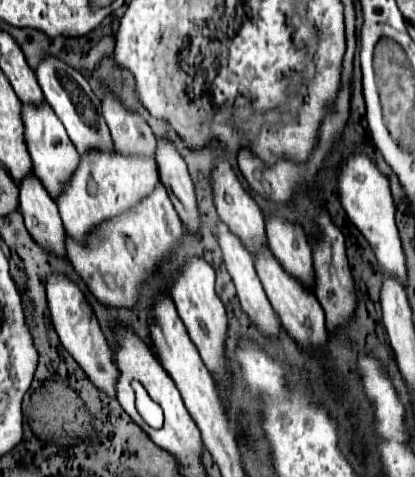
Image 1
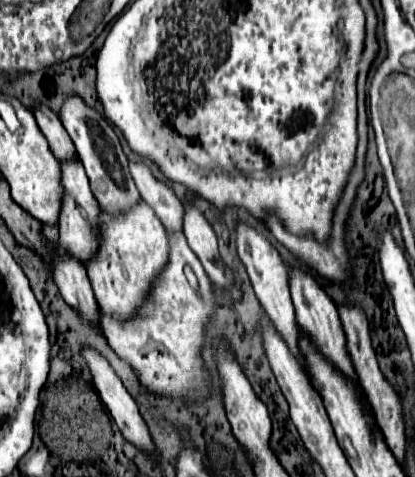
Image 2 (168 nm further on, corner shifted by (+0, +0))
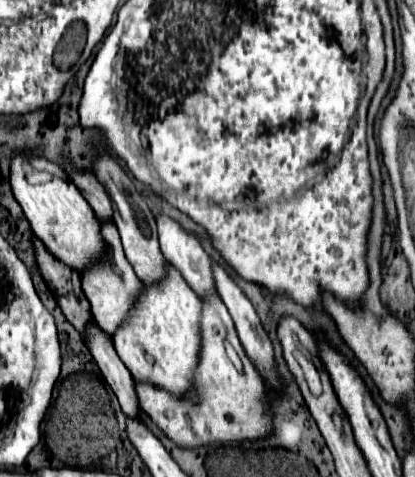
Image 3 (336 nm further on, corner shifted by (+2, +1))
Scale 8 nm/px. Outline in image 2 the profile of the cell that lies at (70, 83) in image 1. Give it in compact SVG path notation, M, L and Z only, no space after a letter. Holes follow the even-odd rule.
M67 96L61 104L59 118L75 144L79 160L85 166L87 178L91 182L91 192L97 198L97 202L101 206L111 206L111 210L115 210L115 206L127 206L127 202L139 198L139 192L127 168L127 156L121 148L121 140L115 128L107 122L107 118L101 116L93 106L89 106L81 96Z

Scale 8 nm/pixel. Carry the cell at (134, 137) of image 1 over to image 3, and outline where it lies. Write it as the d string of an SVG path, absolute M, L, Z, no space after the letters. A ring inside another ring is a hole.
M165 215L157 217L157 227L163 257L181 273L181 277L185 277L185 283L197 293L197 297L207 299L215 293L217 285L213 277L213 263L199 241Z

